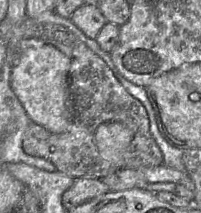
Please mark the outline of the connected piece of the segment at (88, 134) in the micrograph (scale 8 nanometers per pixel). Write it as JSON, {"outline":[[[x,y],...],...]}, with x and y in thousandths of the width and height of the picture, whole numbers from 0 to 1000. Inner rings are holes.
{"outline":[[[209,117],[174,141],[164,178],[269,211],[348,277],[358,568],[308,624],[259,624],[174,573],[149,577],[109,662],[109,695],[129,723],[254,756],[279,798],[363,836],[507,840],[597,793],[776,784],[811,770],[811,723],[746,629],[746,573],[721,502],[617,413],[483,254],[303,117]],[[527,573],[627,587],[667,620],[667,648],[597,728],[522,732],[517,746],[478,685],[473,620]]]}

